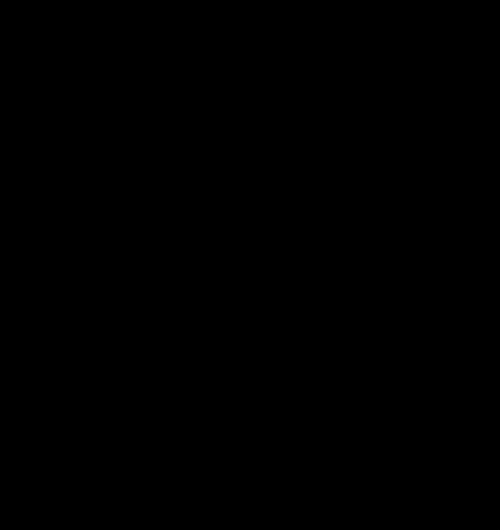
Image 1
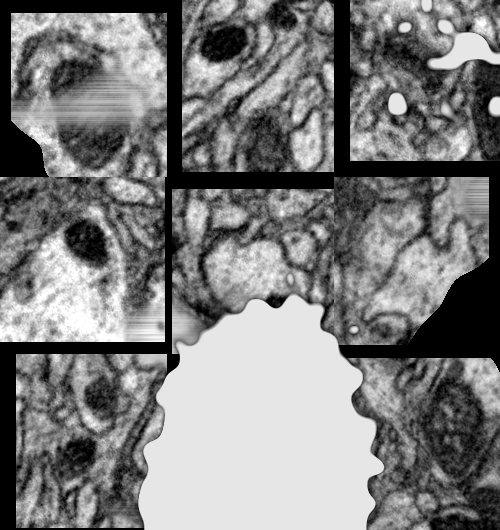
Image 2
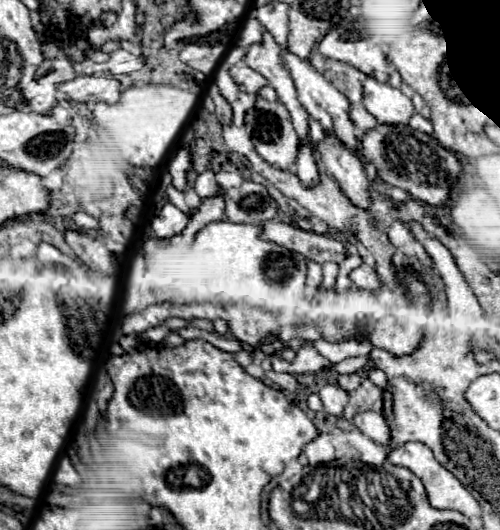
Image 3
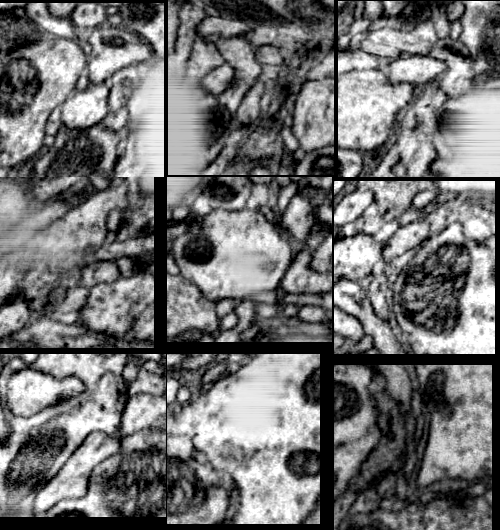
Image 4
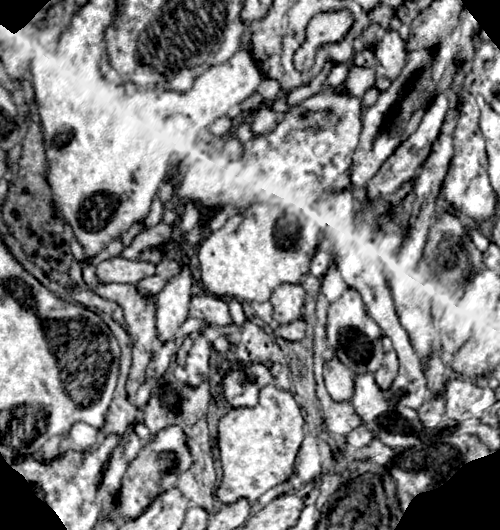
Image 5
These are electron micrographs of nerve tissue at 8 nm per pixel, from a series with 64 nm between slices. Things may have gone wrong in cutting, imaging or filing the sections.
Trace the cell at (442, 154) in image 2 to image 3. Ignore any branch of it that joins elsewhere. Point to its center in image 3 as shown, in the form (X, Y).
(464, 310)

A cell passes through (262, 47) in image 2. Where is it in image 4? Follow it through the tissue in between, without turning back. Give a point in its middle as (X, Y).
(214, 83)

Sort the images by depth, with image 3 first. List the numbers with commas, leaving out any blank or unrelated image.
3, 4, 5, 2

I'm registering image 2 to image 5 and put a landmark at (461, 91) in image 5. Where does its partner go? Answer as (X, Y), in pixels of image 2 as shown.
(345, 318)

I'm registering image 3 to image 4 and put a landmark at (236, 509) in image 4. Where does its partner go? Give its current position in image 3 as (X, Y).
(264, 520)

